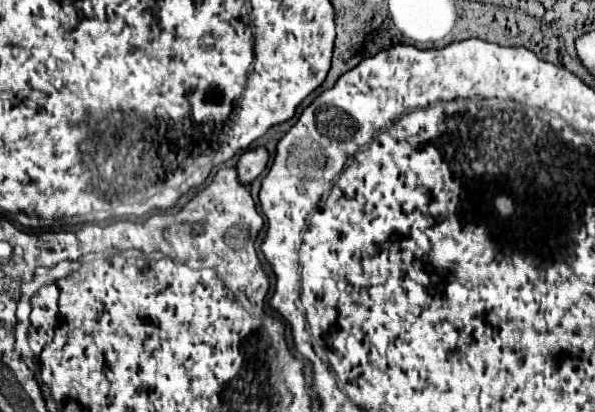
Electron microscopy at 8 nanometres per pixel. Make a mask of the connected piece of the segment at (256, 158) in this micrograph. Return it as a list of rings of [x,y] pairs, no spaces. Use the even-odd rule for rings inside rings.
[[[256,148],[256,150],[246,150],[236,166],[238,172],[238,180],[246,186],[250,184],[256,176],[260,176],[260,172],[266,168],[268,162],[268,152],[264,148]]]

